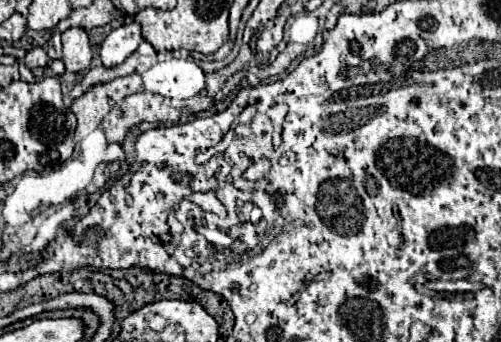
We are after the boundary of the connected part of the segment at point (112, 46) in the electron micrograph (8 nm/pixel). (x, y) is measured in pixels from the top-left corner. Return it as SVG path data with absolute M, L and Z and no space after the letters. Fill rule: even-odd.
M137 22L121 24L119 28L111 30L109 36L103 40L99 56L103 60L103 66L117 66L121 64L129 54L133 54L141 42L141 26Z

